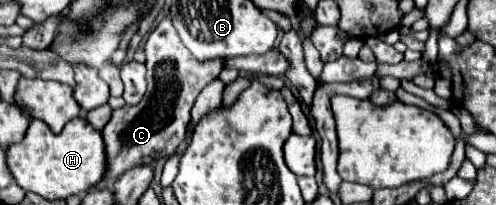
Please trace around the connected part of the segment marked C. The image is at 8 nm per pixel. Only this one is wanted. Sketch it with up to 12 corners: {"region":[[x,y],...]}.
{"region":[[170,19],[146,41],[148,91],[102,129],[110,189],[170,157],[224,61],[198,63]]}

